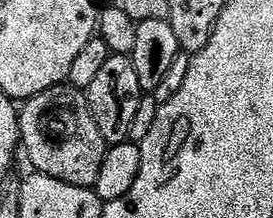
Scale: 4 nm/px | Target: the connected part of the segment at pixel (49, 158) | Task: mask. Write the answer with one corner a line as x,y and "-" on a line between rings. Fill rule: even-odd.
69,83
57,84
52,90
44,90
44,94
36,94
25,101
18,113
18,134
24,156
26,152
34,172
43,172
46,176
60,178
60,182
68,182
72,186
93,188
108,145
100,134
100,126
96,126
92,118
90,103
87,102
83,89
72,88

